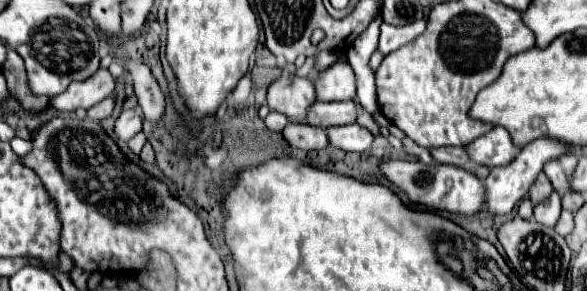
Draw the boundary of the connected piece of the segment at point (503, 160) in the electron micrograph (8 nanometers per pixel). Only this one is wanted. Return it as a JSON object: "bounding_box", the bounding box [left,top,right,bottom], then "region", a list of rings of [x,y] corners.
{"bounding_box":[467,127,521,167],"region":[[[495,127],[487,135],[469,143],[467,153],[479,165],[497,167],[497,165],[509,165],[517,157],[517,153],[521,153],[521,147],[513,143],[507,129]]]}

